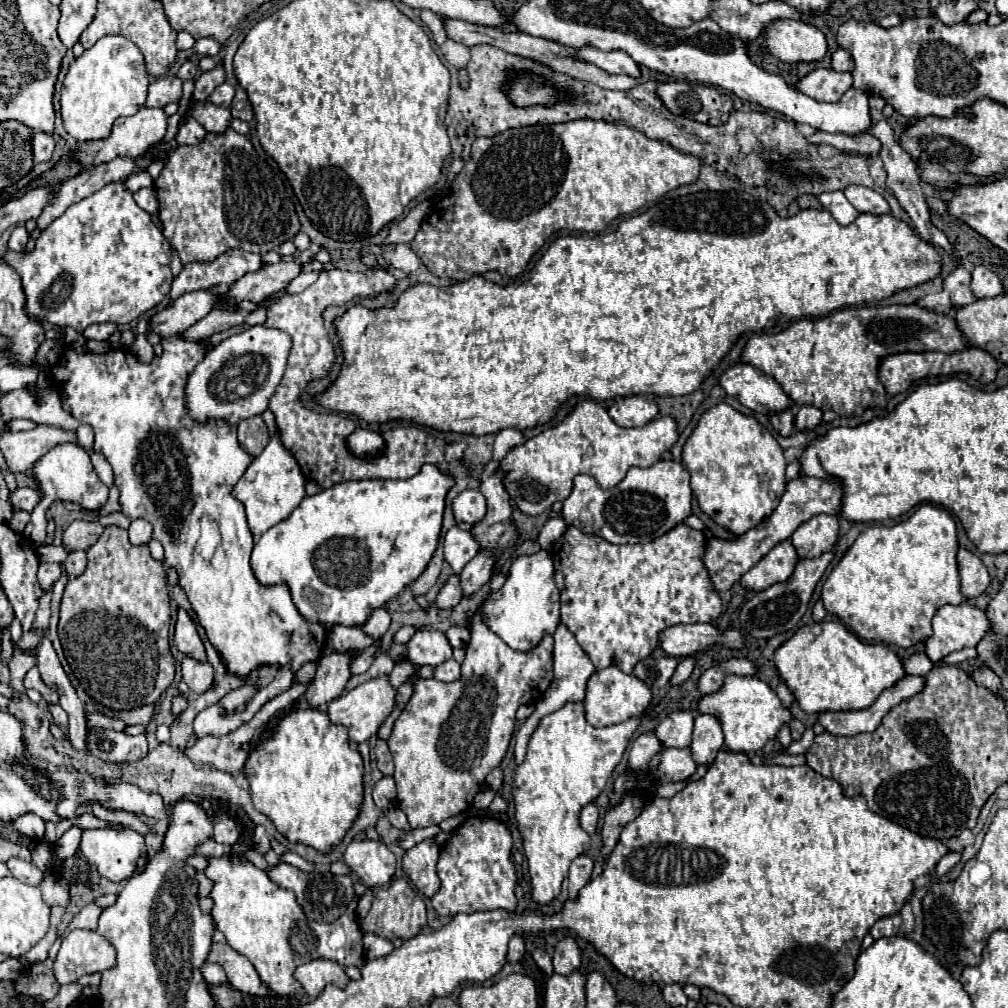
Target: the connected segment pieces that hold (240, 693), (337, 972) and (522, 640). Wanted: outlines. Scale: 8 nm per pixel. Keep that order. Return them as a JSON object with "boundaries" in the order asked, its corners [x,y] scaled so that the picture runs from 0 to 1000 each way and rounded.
{"boundaries":[[[[242,678],[240,682],[228,686],[224,691],[218,693],[218,699],[226,705],[240,705],[244,701],[246,695],[250,695],[250,691],[254,689],[256,682],[250,680],[250,678]]],[[[313,951],[313,953],[294,959],[292,969],[298,973],[298,977],[302,979],[308,991],[313,991],[325,975],[333,975],[337,979],[345,975],[341,961],[335,955],[323,953],[323,951]]],[[[536,545],[530,551],[512,553],[498,584],[486,586],[470,608],[510,646],[526,646],[542,630],[548,630],[556,620],[556,586],[550,576],[550,561],[544,547]]]]}

